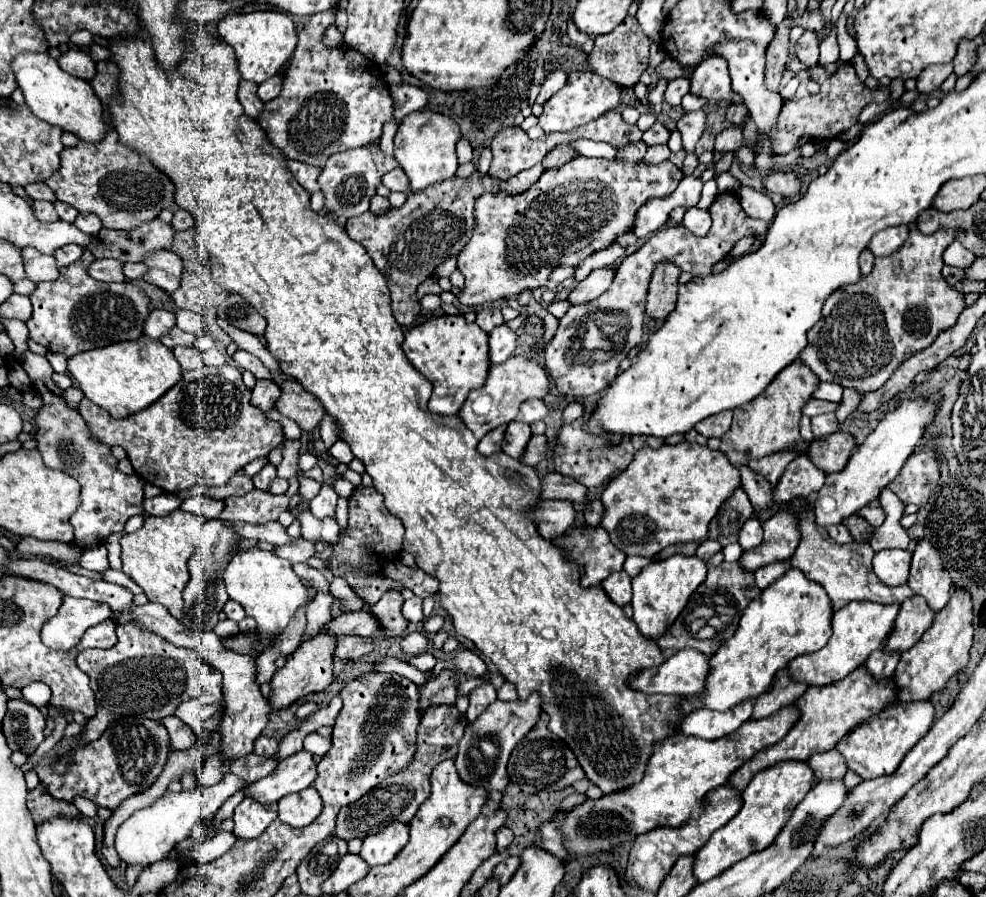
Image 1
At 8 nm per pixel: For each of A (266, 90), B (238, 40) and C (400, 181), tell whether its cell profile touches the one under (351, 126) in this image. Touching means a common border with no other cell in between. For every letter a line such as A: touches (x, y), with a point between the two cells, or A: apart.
A: touches (280, 90)
B: touches (297, 42)
C: apart

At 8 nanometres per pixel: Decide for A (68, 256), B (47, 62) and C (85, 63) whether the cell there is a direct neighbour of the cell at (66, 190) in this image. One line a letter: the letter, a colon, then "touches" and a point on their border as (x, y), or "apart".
A: apart
B: touches (102, 115)
C: touches (95, 72)

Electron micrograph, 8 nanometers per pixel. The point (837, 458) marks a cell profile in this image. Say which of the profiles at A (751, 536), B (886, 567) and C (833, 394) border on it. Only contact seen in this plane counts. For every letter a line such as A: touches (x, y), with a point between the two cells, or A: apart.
A: apart
B: apart
C: apart

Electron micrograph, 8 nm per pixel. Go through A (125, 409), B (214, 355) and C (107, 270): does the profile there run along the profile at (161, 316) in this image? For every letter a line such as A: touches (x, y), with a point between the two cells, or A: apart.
A: touches (149, 338)
B: apart
C: apart

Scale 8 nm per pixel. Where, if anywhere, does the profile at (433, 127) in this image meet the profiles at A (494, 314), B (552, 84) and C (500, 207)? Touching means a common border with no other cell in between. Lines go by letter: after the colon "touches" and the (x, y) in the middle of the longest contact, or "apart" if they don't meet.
A: apart
B: apart
C: apart

